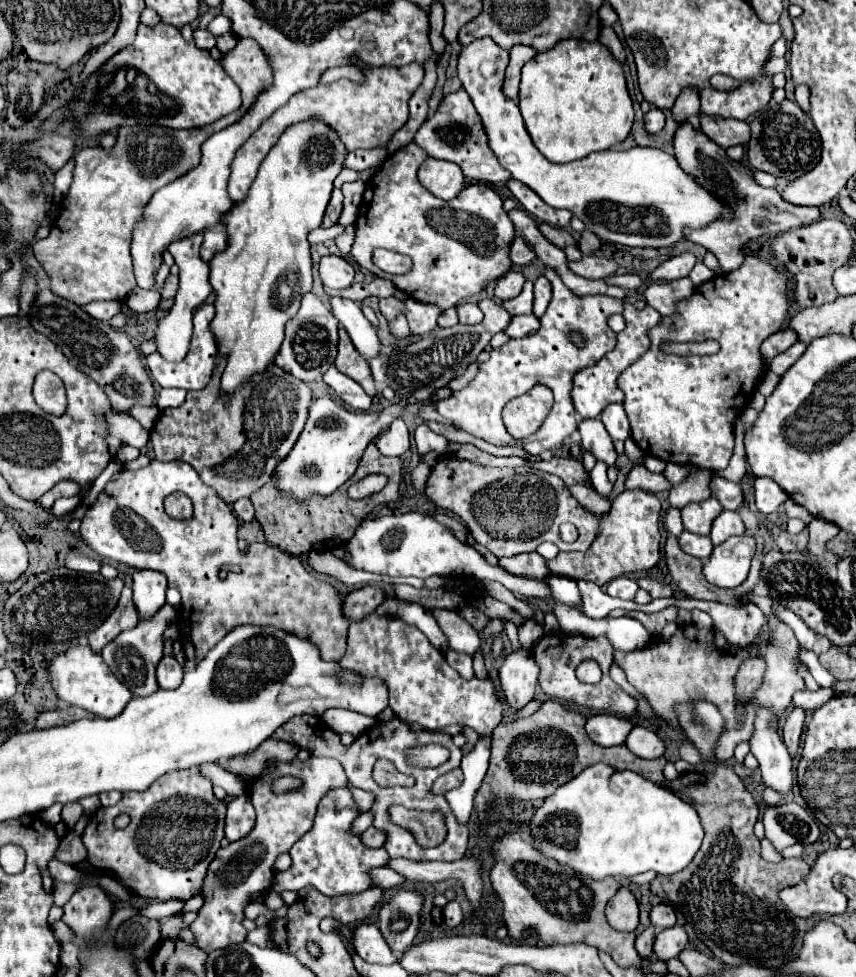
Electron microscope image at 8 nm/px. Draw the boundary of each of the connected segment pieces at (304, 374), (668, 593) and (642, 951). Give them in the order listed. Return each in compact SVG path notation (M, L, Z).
M307 294L301 300L301 308L299 312L285 324L285 338L281 344L281 350L275 354L273 362L283 368L285 372L293 374L295 378L303 380L303 382L315 382L321 380L323 372L327 372L327 368L335 362L337 356L337 320L331 312L331 308L317 298L315 294Z
M639 578L637 584L639 584L639 588L647 590L651 594L651 598L671 598L673 596L673 588L669 584L657 582L653 578Z
M649 926L645 928L639 936L637 936L637 942L635 942L635 948L639 952L639 956L643 958L649 958L653 954L653 940L655 940L655 926Z

